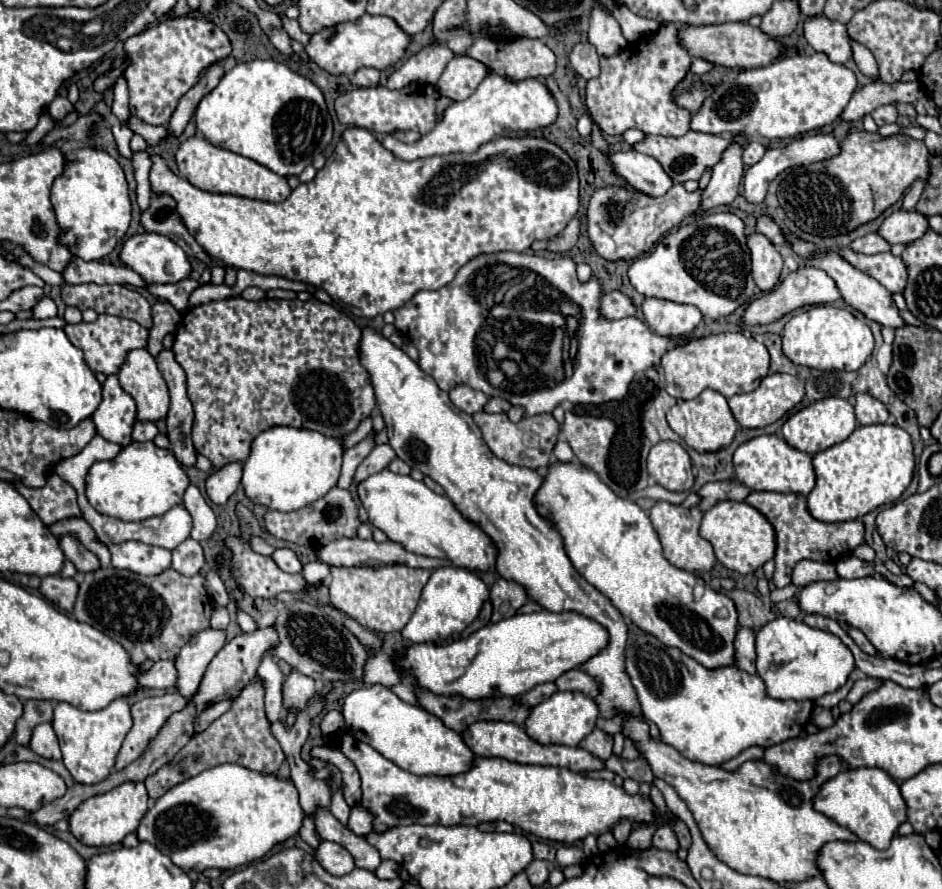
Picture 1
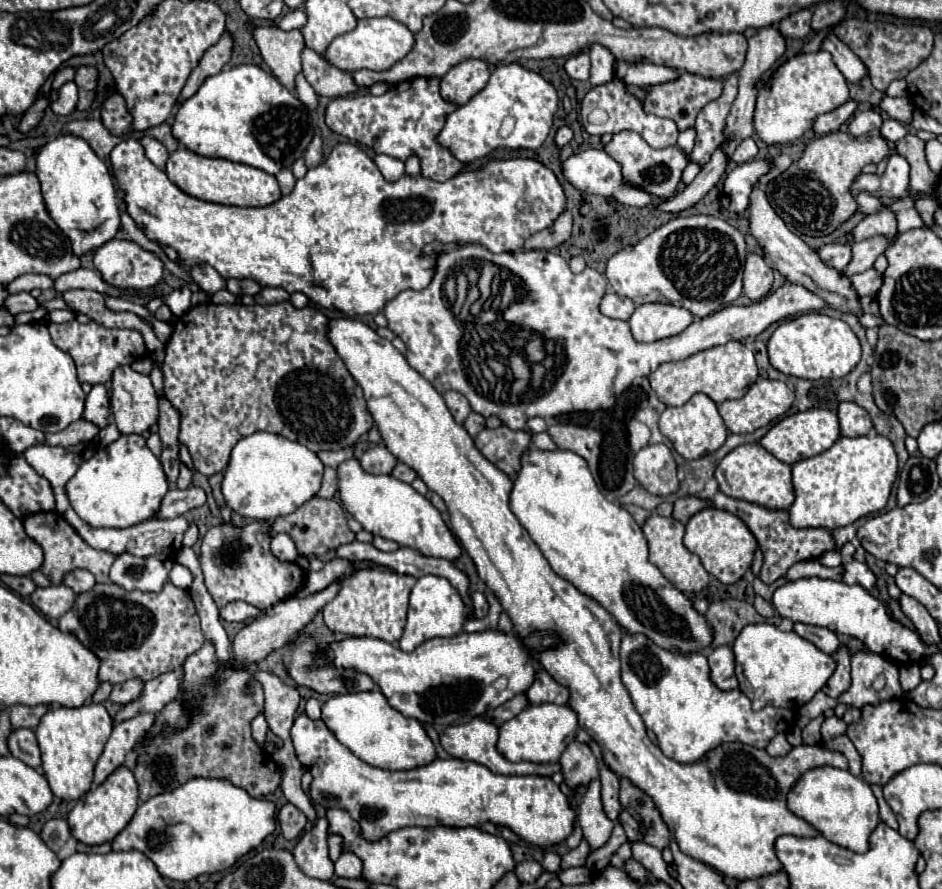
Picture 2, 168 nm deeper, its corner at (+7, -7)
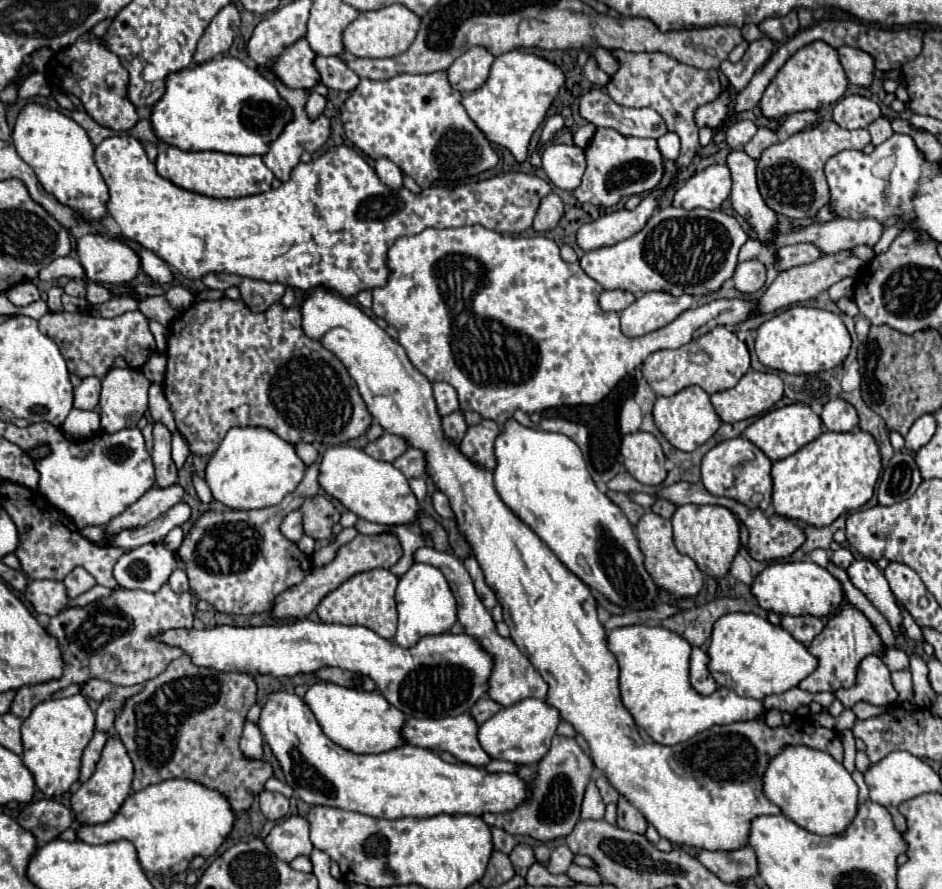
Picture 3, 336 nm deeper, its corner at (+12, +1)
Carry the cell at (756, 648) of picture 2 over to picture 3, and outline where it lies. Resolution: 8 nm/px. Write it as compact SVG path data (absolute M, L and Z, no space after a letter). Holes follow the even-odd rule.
M728 613L720 617L712 631L708 655L708 669L712 677L716 677L716 683L732 689L740 697L752 699L790 691L818 667L818 657L814 657L806 645L796 641L780 625L772 625L754 613Z

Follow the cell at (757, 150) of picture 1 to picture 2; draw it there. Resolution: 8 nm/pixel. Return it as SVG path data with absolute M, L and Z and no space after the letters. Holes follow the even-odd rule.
M747 137L747 139L743 139L739 145L737 145L737 149L735 149L735 153L733 153L733 161L735 163L747 163L747 161L751 161L753 157L757 155L757 145L755 145L755 141L751 139L751 137Z

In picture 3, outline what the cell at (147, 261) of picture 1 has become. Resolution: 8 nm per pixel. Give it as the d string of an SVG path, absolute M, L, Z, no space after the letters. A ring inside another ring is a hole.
M84 235L76 245L86 275L104 285L126 285L140 271L138 253L122 239L106 235Z

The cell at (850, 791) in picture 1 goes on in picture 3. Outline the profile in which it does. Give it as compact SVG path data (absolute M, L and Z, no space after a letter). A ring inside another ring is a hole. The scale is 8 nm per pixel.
M804 745L788 747L784 749L784 753L780 753L780 757L774 757L770 761L768 773L764 773L764 795L774 805L778 805L788 819L796 821L796 825L816 835L844 835L858 813L858 785L854 783L852 775L832 755L808 749Z

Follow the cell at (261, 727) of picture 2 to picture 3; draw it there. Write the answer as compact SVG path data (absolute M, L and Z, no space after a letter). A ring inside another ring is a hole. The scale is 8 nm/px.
M246 721L244 723L244 731L242 731L242 739L240 739L240 749L246 757L250 759L262 759L262 731L256 723Z

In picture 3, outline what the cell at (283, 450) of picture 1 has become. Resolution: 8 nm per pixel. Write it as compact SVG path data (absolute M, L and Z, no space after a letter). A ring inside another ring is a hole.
M232 427L206 467L206 483L216 501L232 509L262 509L278 505L304 479L306 465L292 443L264 427Z

